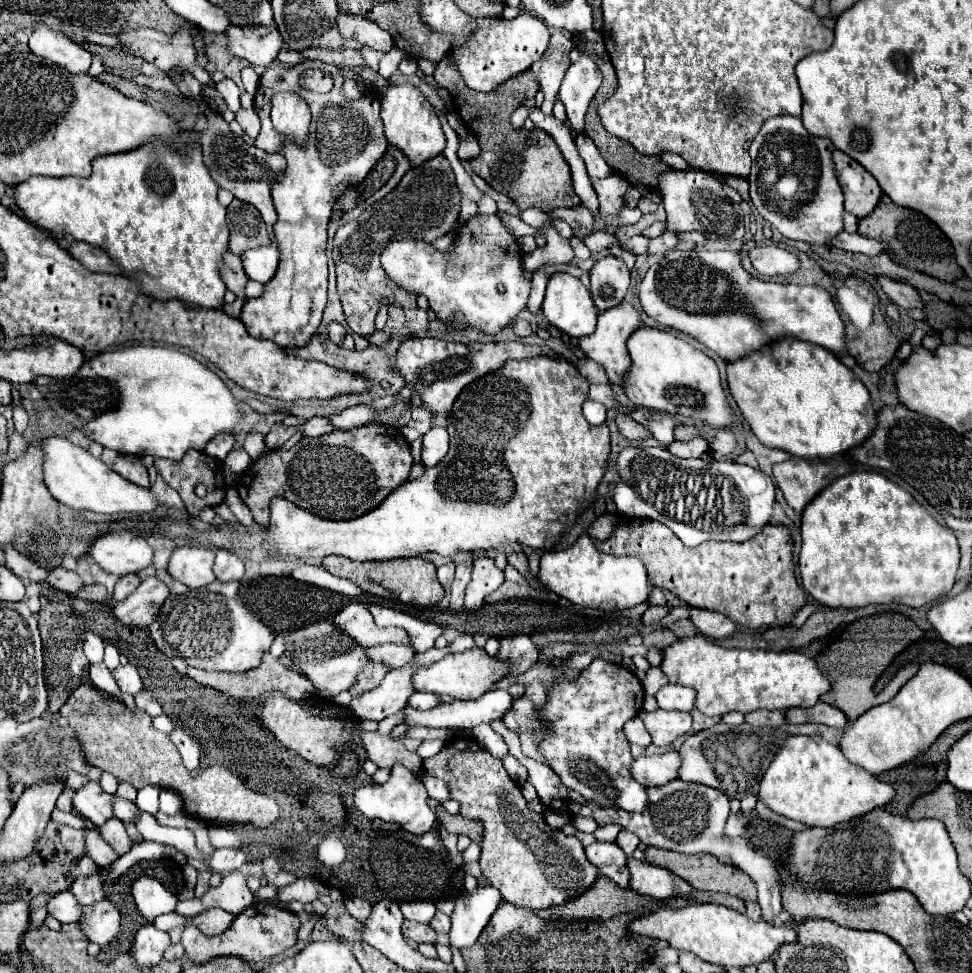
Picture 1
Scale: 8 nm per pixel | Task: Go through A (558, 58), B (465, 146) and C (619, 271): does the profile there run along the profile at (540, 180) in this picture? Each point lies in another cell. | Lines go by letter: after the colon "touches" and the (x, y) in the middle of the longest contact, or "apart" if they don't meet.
A: touches (535, 78)
B: touches (478, 142)
C: apart

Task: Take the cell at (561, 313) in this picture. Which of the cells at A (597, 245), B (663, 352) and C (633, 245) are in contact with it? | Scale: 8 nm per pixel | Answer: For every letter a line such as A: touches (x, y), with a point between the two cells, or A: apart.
A: apart
B: apart
C: apart

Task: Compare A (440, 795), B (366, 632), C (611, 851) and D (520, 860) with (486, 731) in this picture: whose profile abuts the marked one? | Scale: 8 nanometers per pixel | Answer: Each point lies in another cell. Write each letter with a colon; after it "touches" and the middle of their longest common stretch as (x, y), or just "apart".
A: apart
B: apart
C: apart
D: touches (485, 749)

